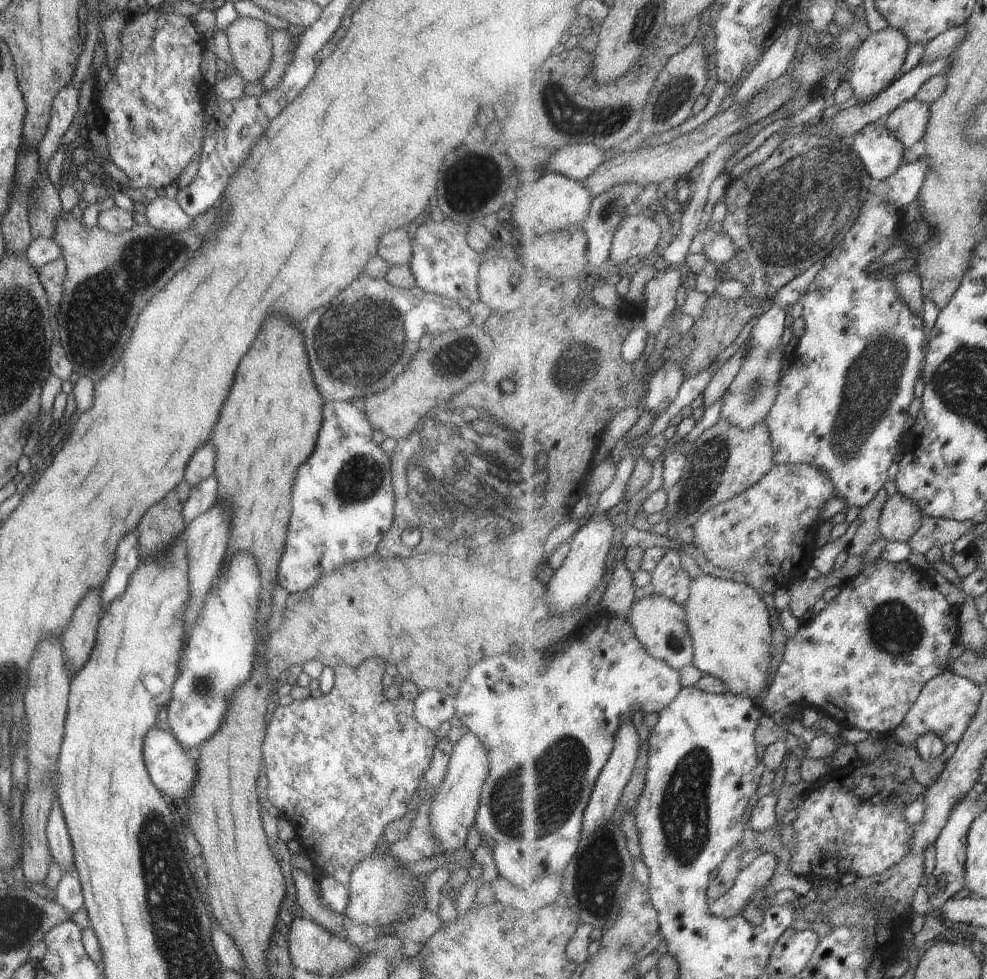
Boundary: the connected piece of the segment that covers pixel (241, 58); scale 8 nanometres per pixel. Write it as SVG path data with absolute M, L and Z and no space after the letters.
M237 15L226 27L229 52L234 60L235 70L244 82L260 82L260 78L269 68L272 57L270 34L273 28L255 18Z

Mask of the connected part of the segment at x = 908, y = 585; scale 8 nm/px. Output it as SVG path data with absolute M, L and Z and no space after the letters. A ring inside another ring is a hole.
M879 558L875 563L865 566L856 576L850 578L842 587L841 594L829 602L825 608L811 618L804 625L800 626L795 637L789 636L787 644L785 644L785 654L783 654L783 662L779 664L777 672L773 675L773 679L760 700L760 705L767 715L775 715L776 712L784 709L790 710L794 706L818 707L822 708L826 716L835 719L842 727L859 728L872 733L889 734L893 732L907 716L911 707L918 700L925 685L933 680L936 676L943 674L950 666L953 649L957 646L957 614L951 612L951 603L946 596L935 592L933 588L925 588L923 586L923 578L917 572L913 565L907 563L890 563Z

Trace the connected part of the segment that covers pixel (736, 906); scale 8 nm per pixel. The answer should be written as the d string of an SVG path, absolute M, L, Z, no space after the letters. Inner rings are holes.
M765 853L758 856L736 878L733 888L710 905L711 914L721 919L733 919L751 904L752 896L769 884L777 870L777 855Z

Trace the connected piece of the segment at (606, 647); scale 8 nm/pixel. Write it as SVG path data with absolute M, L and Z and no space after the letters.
M607 611L597 614L594 622L596 625L592 629L585 628L580 633L578 629L568 627L552 635L543 636L545 640L537 642L537 648L535 648L535 642L533 642L535 638L532 636L529 638L529 642L526 642L517 650L482 658L471 667L471 670L459 685L455 696L453 696L454 716L459 719L460 724L468 728L468 732L472 732L479 739L488 756L488 771L480 788L472 826L480 834L482 842L490 848L491 860L494 862L497 876L509 881L511 885L516 886L518 889L521 886L526 886L528 882L535 884L545 875L561 875L566 871L567 866L573 860L573 856L579 850L579 842L582 840L583 817L587 805L590 804L596 782L603 769L606 768L611 753L614 752L615 737L618 736L619 729L625 723L632 722L631 718L639 710L644 714L649 714L649 712L659 714L678 697L682 689L679 681L681 680L679 671L674 670L667 662L659 660L647 652L646 647L642 646L642 642L638 639L638 635L627 617L615 614L613 611Z

